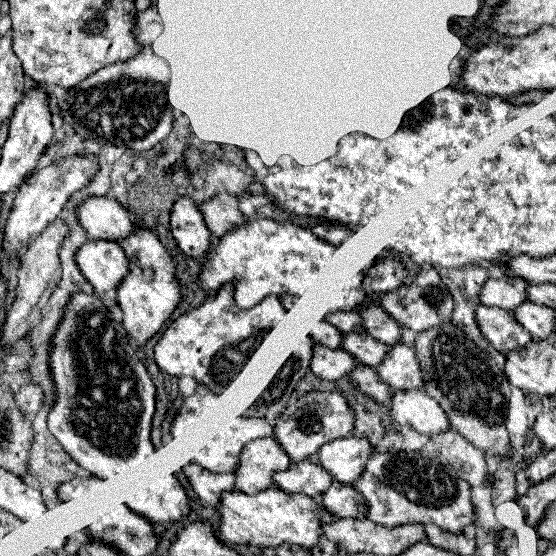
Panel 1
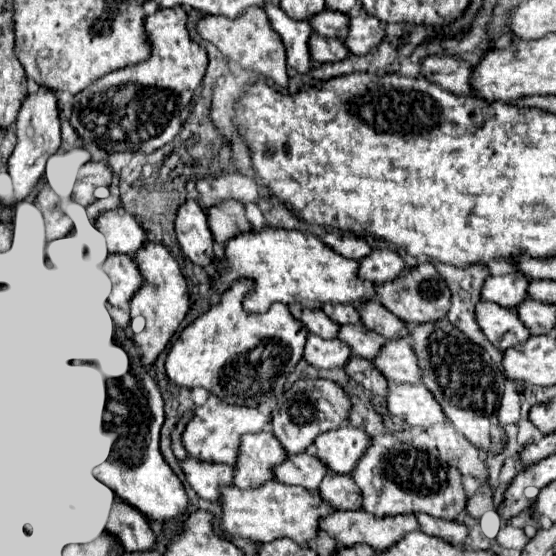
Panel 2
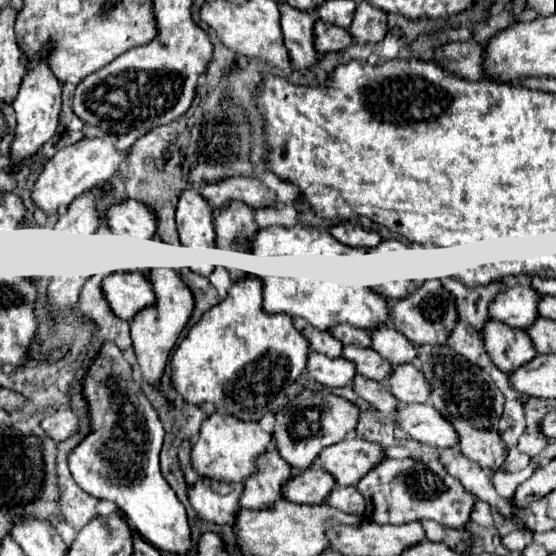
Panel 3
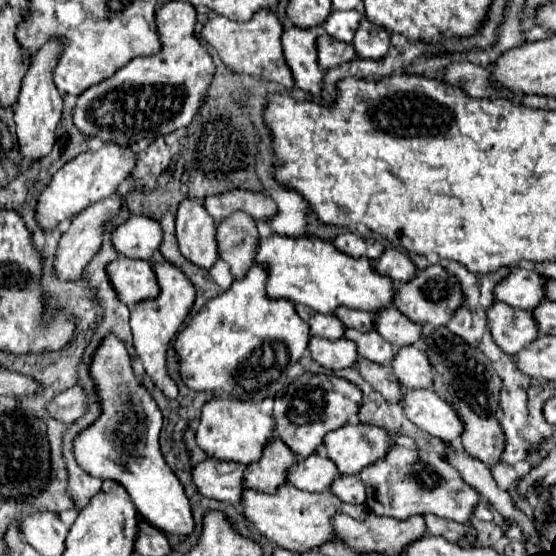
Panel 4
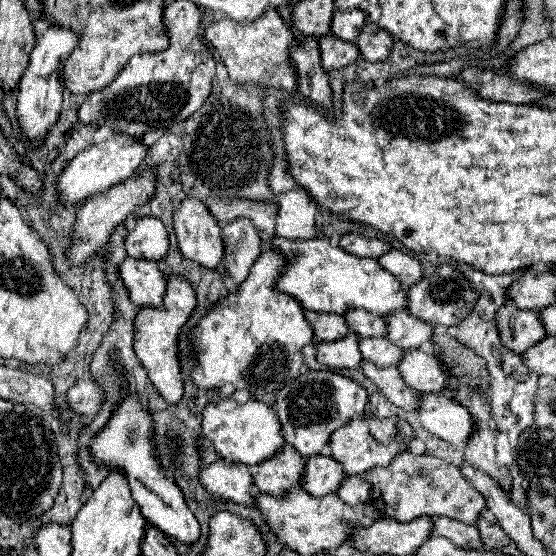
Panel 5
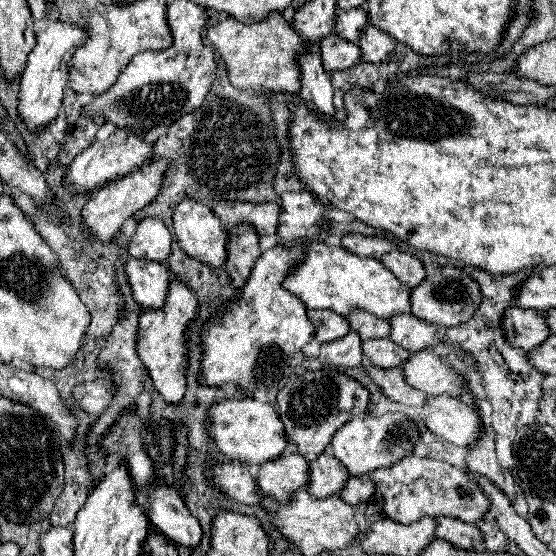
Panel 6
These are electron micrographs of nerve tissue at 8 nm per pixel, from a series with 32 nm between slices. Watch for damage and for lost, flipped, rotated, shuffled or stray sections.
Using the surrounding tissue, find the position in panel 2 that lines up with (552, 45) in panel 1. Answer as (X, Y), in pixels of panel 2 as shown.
(555, 50)

